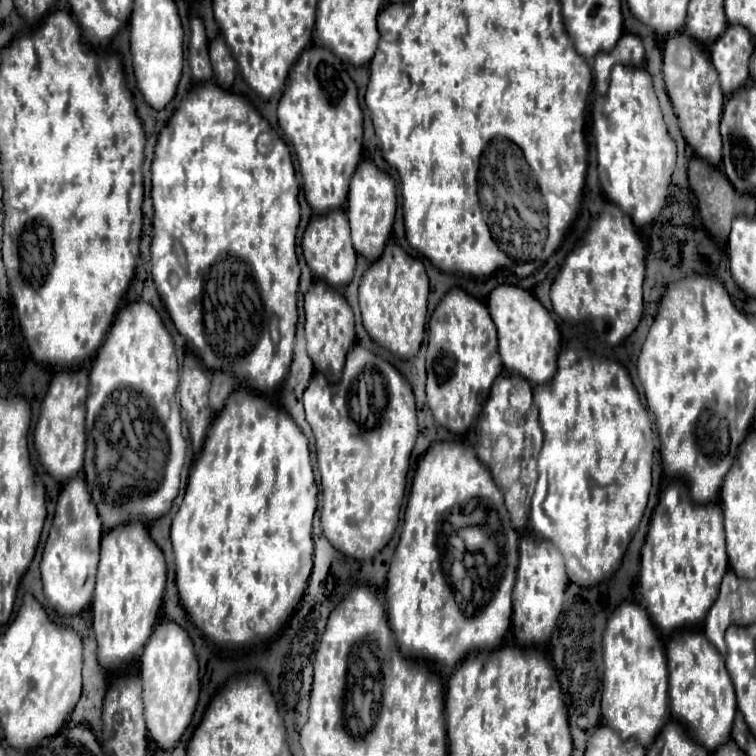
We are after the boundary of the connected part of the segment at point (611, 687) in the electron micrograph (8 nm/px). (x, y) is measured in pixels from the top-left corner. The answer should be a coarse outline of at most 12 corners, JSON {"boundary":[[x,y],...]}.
{"boundary":[[624,600],[604,636],[602,720],[652,744],[670,718],[664,640]]}

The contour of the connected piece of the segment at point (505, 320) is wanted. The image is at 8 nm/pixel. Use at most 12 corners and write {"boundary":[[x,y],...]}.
{"boundary":[[502,282],[486,304],[502,364],[552,380],[558,326],[528,290]]}

